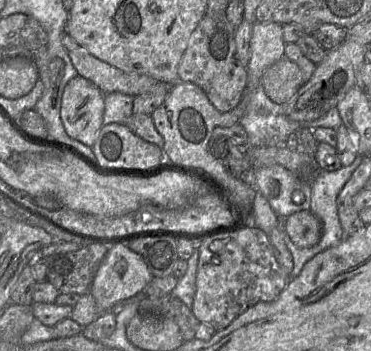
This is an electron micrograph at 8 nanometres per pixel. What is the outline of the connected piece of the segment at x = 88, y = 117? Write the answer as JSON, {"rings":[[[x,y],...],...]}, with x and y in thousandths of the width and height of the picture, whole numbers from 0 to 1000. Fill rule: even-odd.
{"rings":[[[208,214],[175,245],[162,330],[181,382],[248,419],[278,353],[280,265]]]}

